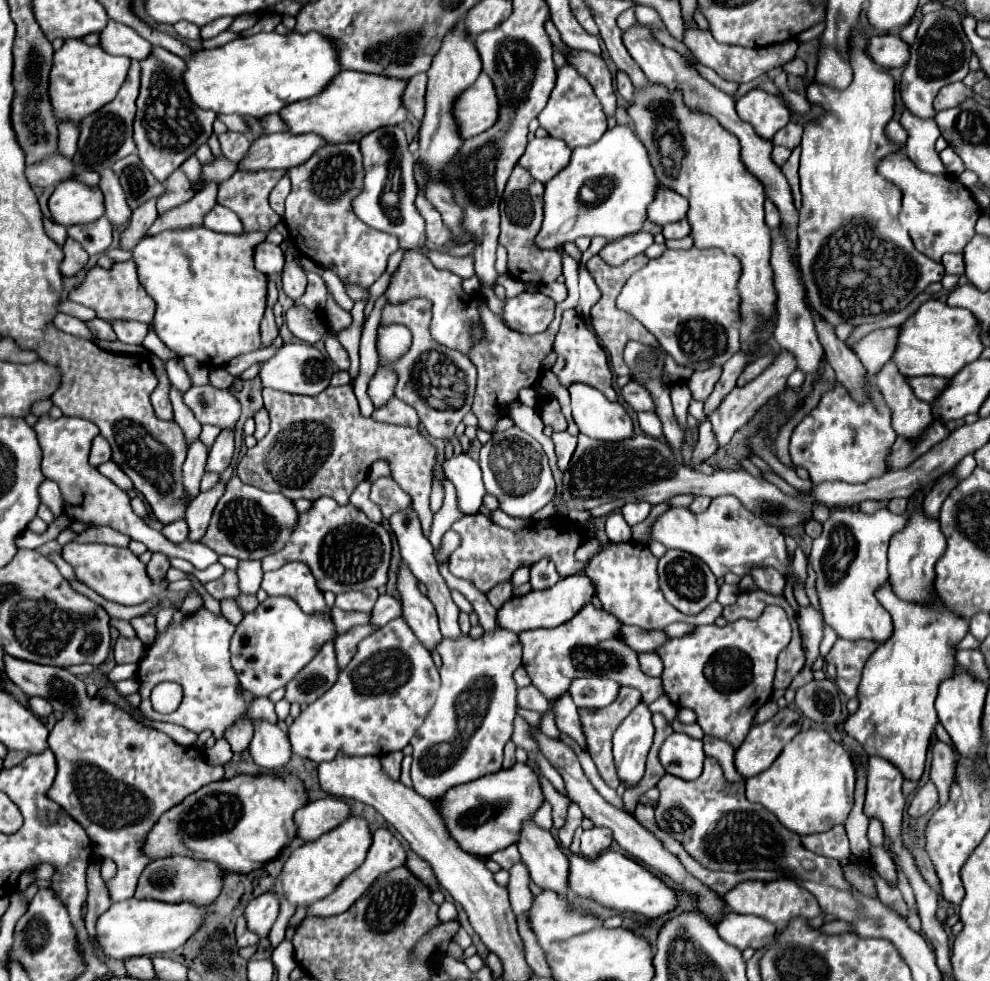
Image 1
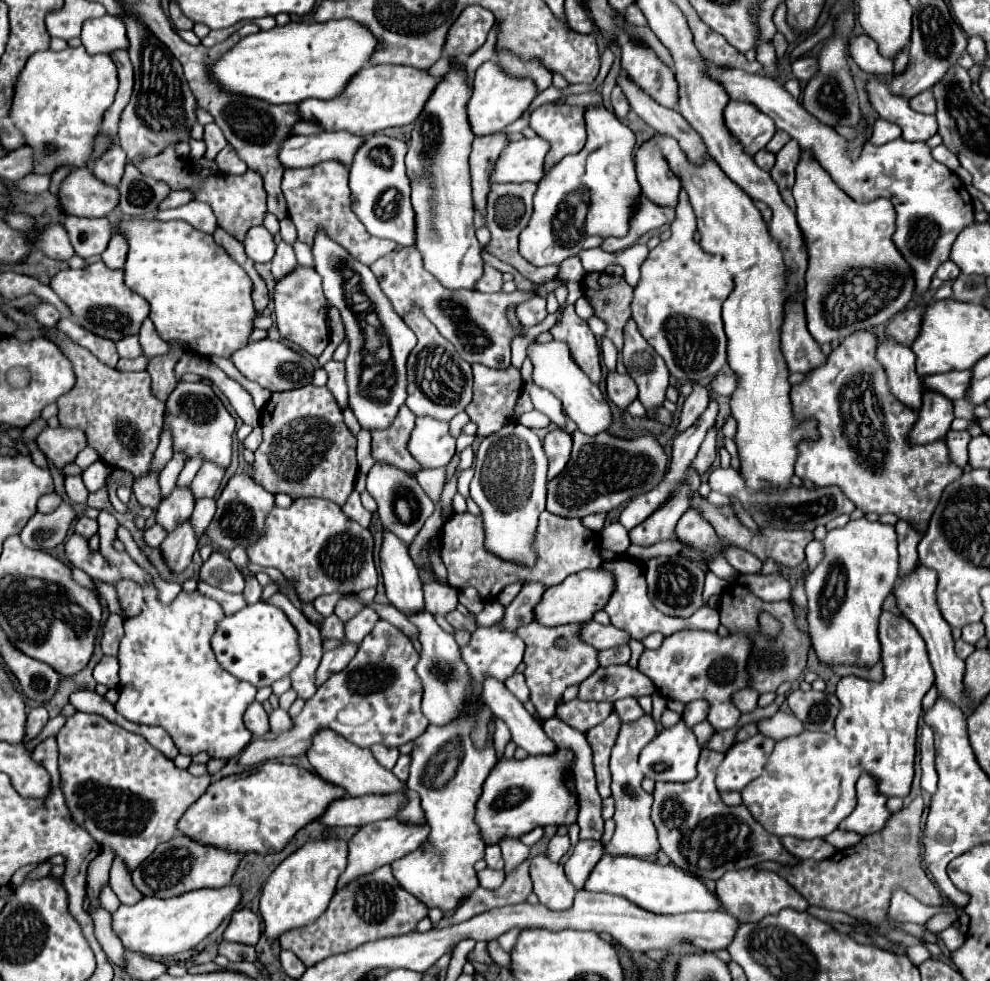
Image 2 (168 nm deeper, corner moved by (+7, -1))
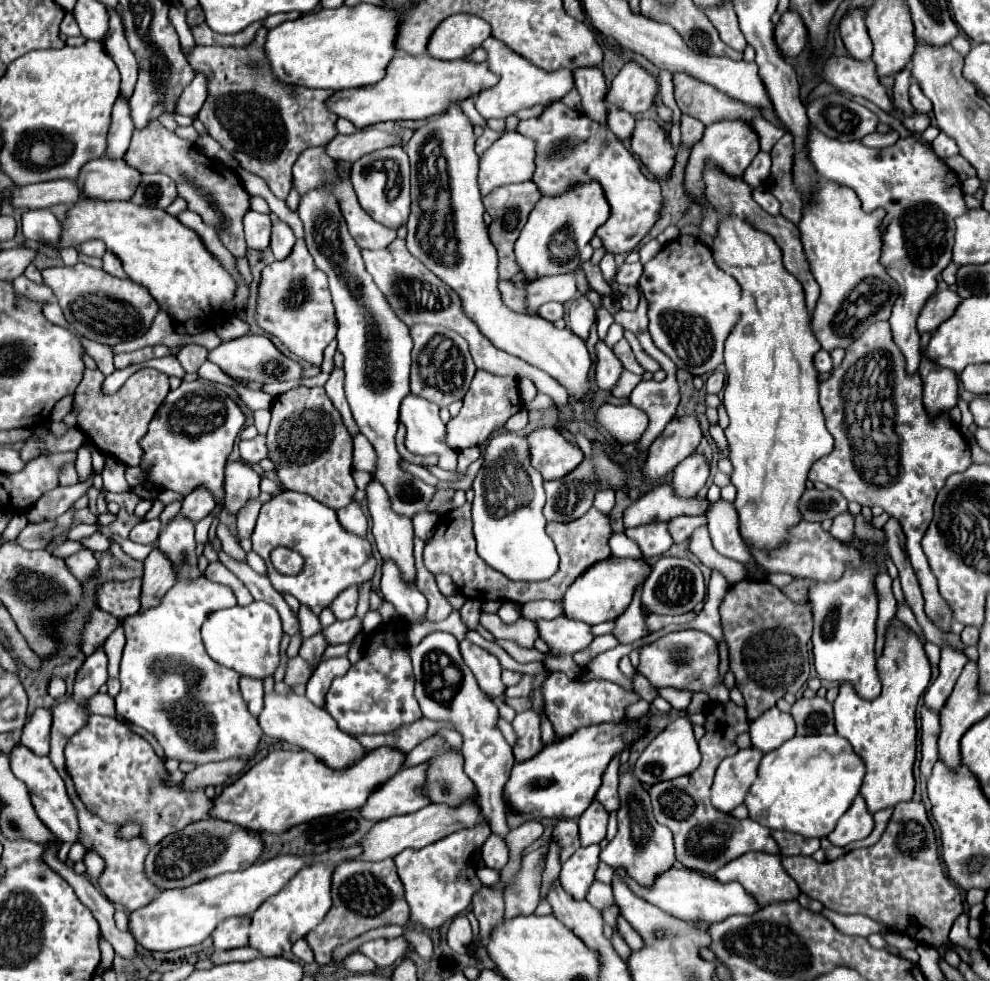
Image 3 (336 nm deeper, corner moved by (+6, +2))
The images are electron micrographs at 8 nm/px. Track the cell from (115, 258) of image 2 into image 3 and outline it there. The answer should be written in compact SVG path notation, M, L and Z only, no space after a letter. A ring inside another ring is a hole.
M106 252L104 256L102 256L102 262L104 262L104 270L108 272L108 274L112 274L112 276L116 276L116 278L126 278L126 274L124 274L124 270L122 270L122 262L116 258L116 254L114 252Z

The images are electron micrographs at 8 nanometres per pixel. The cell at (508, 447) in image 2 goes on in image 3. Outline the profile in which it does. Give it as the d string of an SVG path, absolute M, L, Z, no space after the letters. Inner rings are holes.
M502 432L488 440L484 448L484 464L474 478L474 502L472 502L472 522L474 522L474 536L478 542L480 558L508 576L510 580L546 580L558 568L558 554L554 550L554 542L544 532L546 518L542 514L544 508L544 486L542 486L540 472L530 462L530 446L526 436L514 432Z

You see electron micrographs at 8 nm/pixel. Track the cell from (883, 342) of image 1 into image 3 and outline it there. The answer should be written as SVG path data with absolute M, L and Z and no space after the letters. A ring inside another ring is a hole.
M942 290L942 292L936 292L932 294L924 308L920 310L920 316L918 316L918 332L924 334L924 332L934 332L944 320L948 320L954 312L954 308L958 306L960 302L960 296L954 292L954 290Z

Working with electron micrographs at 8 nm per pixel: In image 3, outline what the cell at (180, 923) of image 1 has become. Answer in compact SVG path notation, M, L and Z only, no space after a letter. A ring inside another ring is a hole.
M352 846L352 848L328 850L324 854L312 854L312 856L276 856L272 860L252 864L246 870L232 872L232 874L220 874L216 878L202 880L188 888L162 890L154 896L150 904L130 912L128 930L134 934L136 942L148 950L172 952L172 950L196 946L204 942L216 930L216 926L224 922L226 918L252 914L268 896L276 894L302 866L312 864L312 862L340 864L344 858L354 858L358 854L360 854L360 848Z

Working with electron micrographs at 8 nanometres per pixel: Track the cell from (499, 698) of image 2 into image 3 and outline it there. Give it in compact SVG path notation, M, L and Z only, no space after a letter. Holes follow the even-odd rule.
M462 640L460 642L460 652L462 658L466 662L466 666L474 672L478 686L488 692L494 698L502 698L506 692L504 682L500 680L500 672L502 666L498 662L498 658L494 654L490 654L488 650L472 644L470 640Z

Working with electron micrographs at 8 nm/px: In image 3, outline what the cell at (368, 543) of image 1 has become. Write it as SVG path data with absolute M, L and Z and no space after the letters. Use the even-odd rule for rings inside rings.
M284 490L262 504L256 528L252 532L252 550L264 558L268 578L274 588L278 588L278 592L290 592L300 600L300 604L310 606L314 614L320 614L322 608L332 604L342 590L370 582L376 572L376 558L372 556L368 538L346 532L338 522L336 510L302 492ZM280 546L290 548L304 558L304 570L300 574L284 576L272 566L270 552Z

